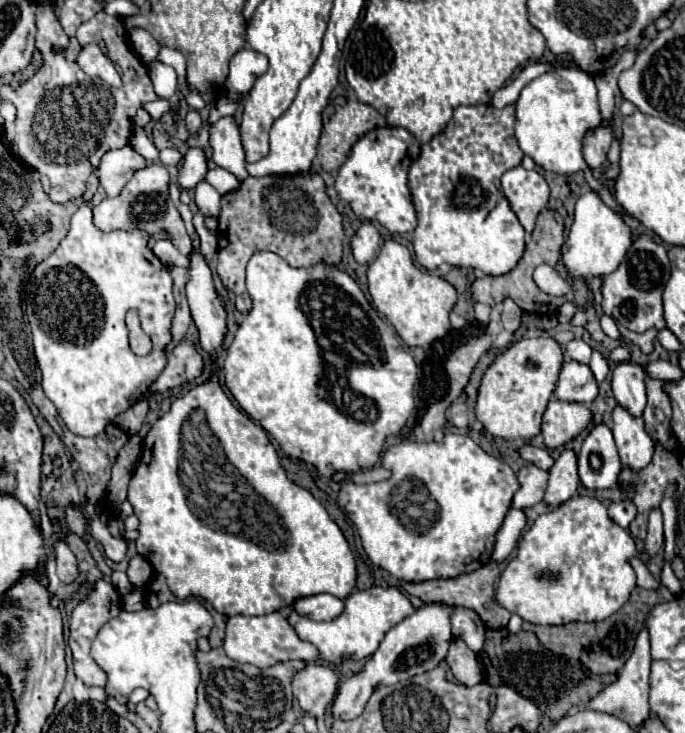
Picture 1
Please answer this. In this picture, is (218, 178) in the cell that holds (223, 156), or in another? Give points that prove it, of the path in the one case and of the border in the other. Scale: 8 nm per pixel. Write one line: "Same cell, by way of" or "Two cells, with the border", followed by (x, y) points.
Two cells, with the border (213, 166), (224, 168), (225, 170), (232, 172), (240, 181)

